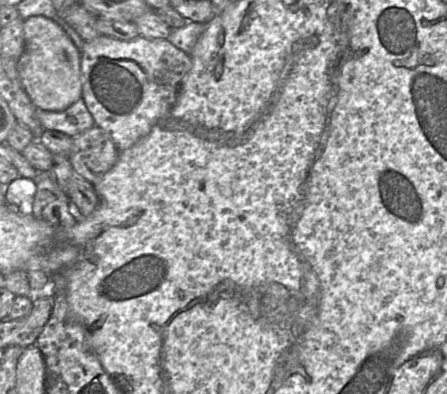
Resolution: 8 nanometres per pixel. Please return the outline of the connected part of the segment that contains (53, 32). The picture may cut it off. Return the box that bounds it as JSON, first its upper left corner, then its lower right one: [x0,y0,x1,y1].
[17,16,82,111]

